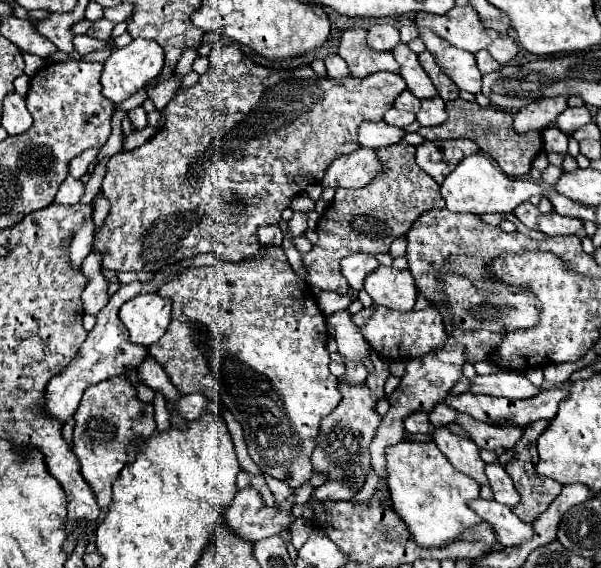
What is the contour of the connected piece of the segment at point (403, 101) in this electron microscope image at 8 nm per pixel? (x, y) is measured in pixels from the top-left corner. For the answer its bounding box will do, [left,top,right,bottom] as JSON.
[395,91,419,113]

